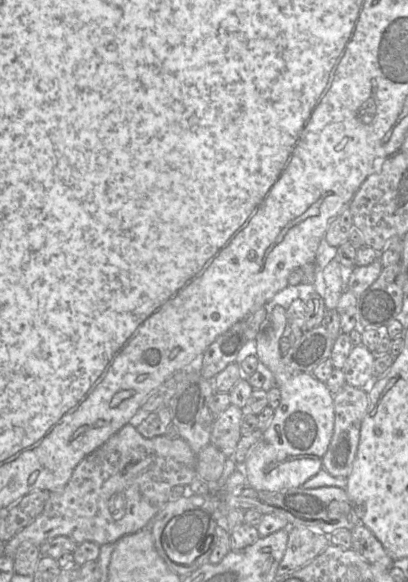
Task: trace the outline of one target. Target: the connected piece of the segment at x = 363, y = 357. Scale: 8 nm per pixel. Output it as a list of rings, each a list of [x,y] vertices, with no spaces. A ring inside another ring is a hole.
[[[363,344],[352,348],[342,370],[347,384],[354,387],[368,387],[374,381],[376,355]]]

